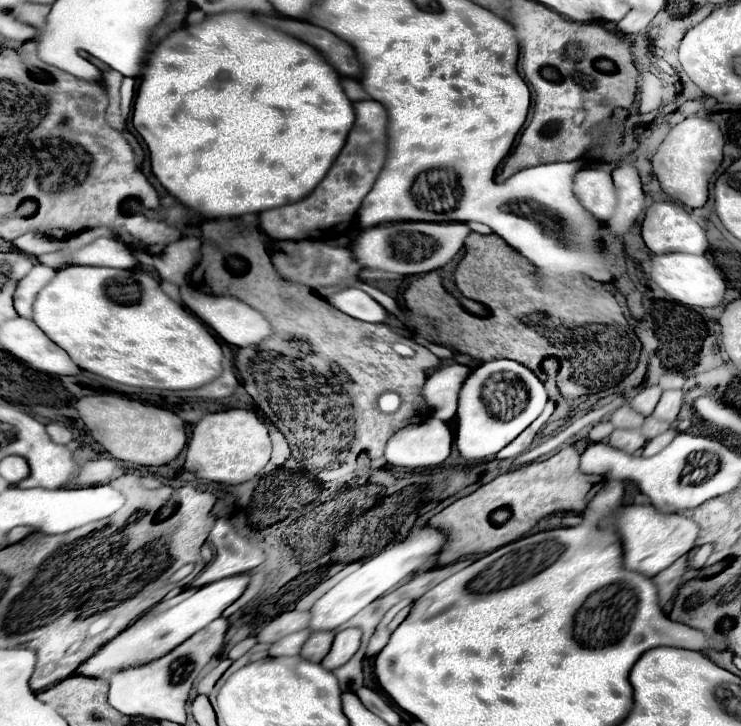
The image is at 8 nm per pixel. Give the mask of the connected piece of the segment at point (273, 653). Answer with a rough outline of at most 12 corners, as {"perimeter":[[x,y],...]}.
{"perimeter":[[309,629],[291,633],[269,647],[269,657],[297,655]]}

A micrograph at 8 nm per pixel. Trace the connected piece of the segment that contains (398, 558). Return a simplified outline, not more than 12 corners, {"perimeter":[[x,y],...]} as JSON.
{"perimeter":[[421,527],[365,561],[311,607],[331,631],[401,585],[445,543]]}

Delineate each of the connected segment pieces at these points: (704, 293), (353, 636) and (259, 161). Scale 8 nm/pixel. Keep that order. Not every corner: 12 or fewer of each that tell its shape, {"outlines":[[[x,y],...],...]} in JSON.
{"outlines":[[[651,255],[669,301],[717,307],[723,273],[704,255]],[[359,629],[335,635],[321,665],[333,671],[347,663],[361,643]],[[207,15],[133,125],[211,217],[307,197],[355,121],[305,41]]]}

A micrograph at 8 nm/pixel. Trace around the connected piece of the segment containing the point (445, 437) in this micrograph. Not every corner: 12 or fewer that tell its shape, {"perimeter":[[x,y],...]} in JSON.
{"perimeter":[[431,417],[399,429],[385,459],[433,467],[449,457],[447,423]]}

